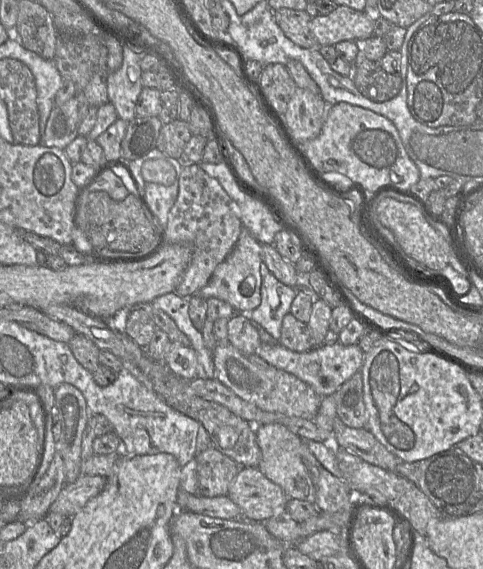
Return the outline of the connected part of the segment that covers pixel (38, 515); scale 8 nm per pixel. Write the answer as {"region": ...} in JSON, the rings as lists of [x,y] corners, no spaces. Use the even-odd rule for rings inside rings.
{"region":[[[56,451],[47,472],[20,501],[18,520],[28,525],[45,518],[64,485],[64,462],[60,453]]]}

